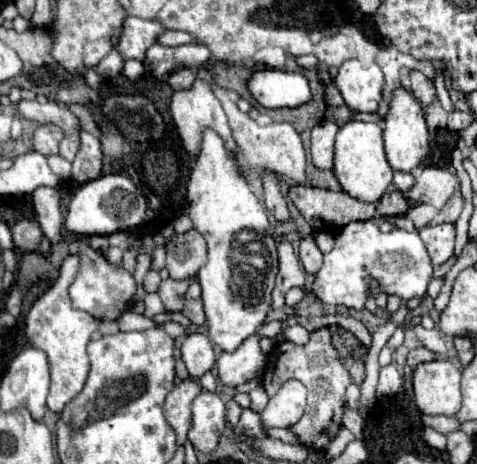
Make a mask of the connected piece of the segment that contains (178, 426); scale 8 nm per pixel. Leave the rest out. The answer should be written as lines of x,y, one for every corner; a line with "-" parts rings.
183,380
165,400
165,418
177,432
179,444
187,442
187,432
191,428
191,402
201,392
199,384
193,380

